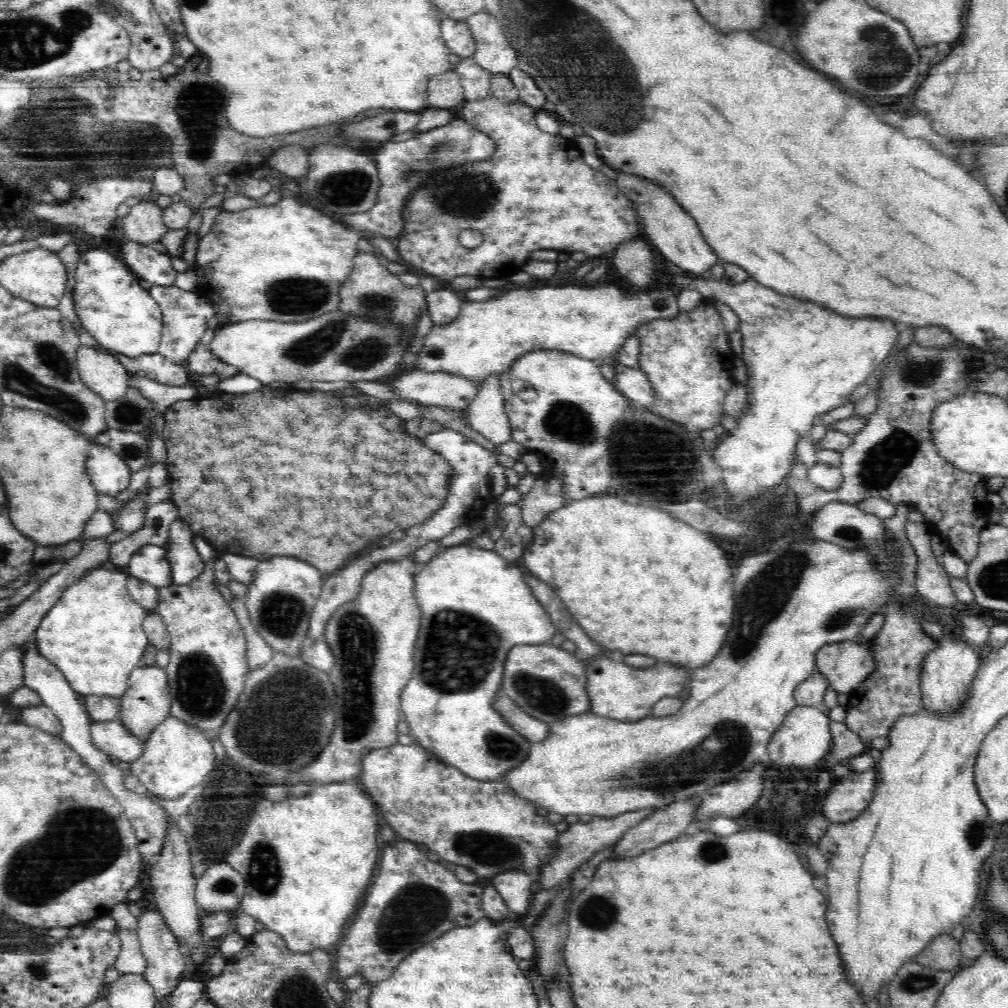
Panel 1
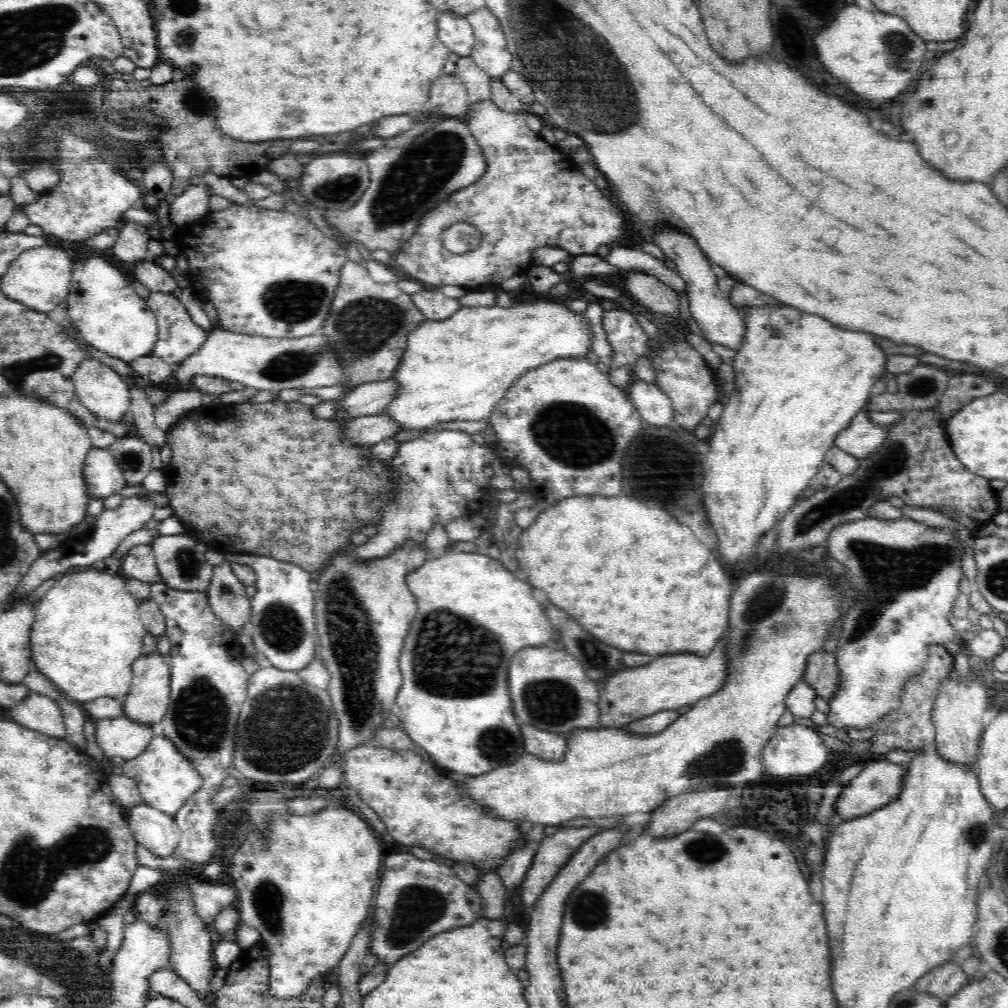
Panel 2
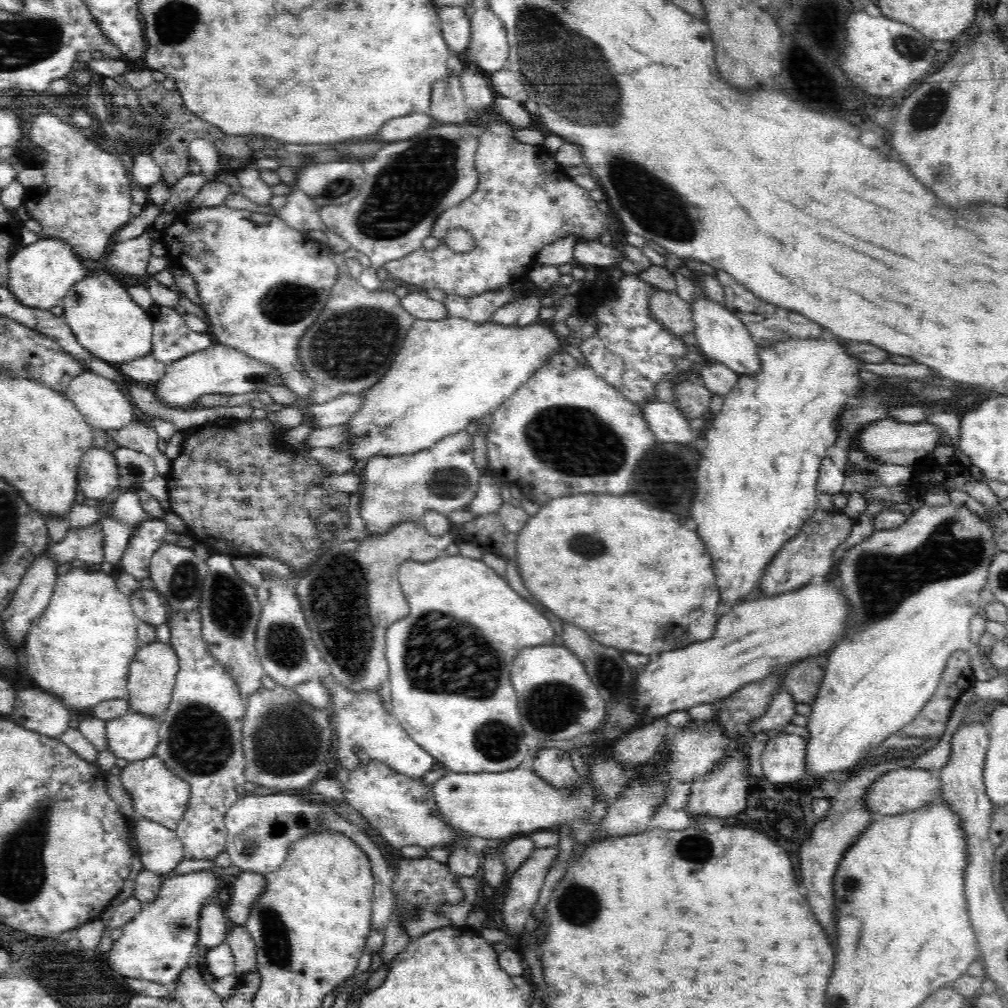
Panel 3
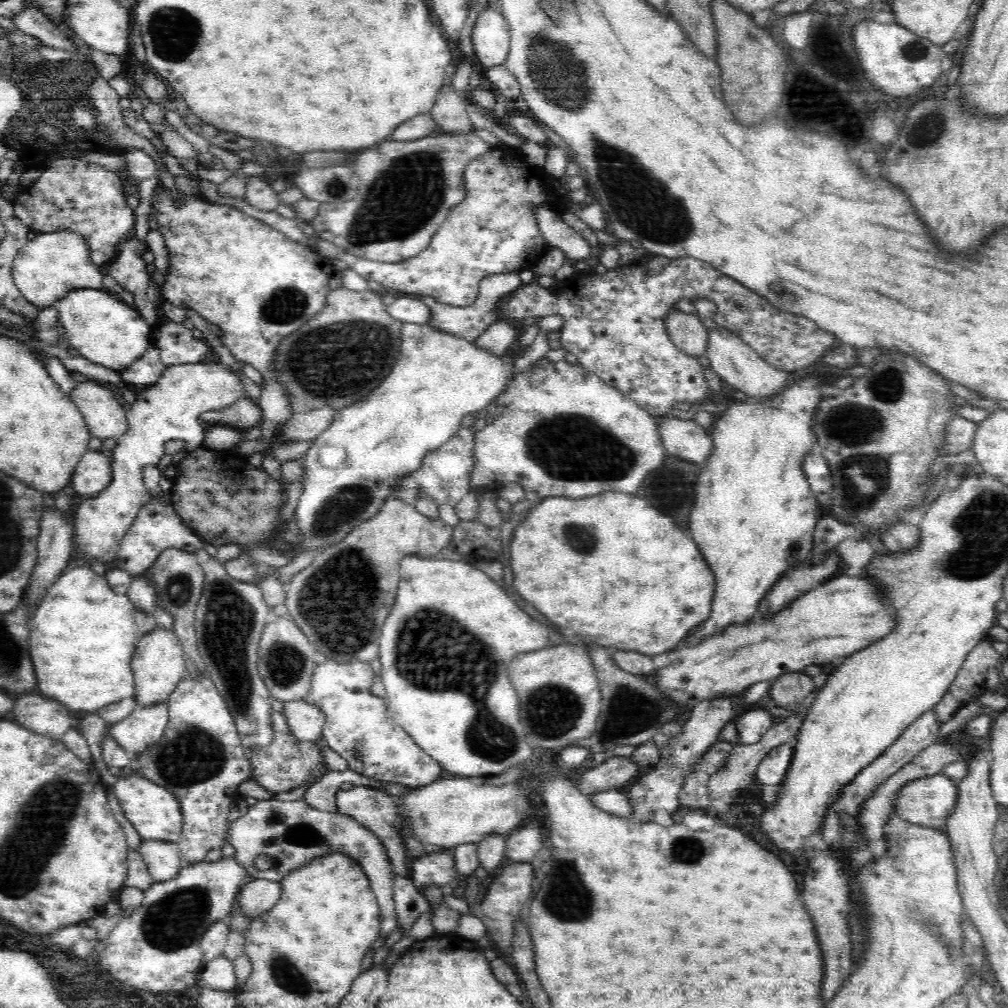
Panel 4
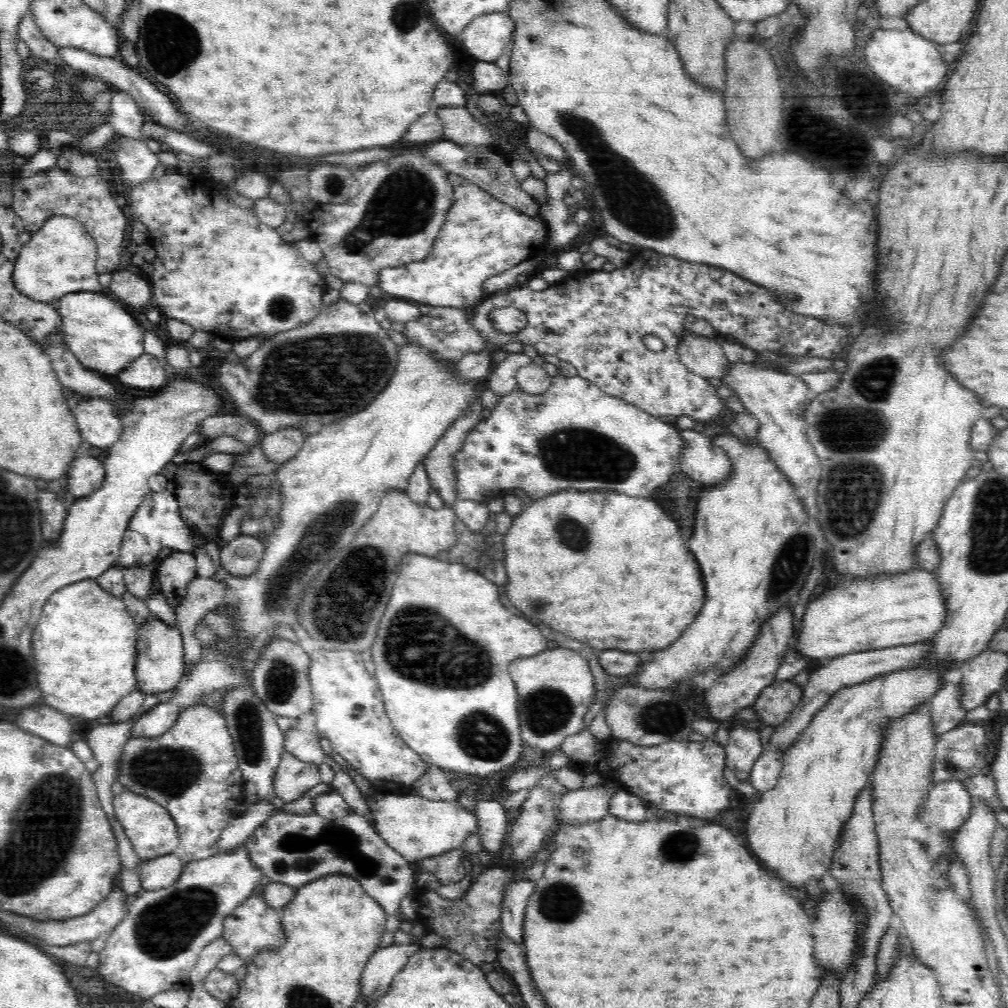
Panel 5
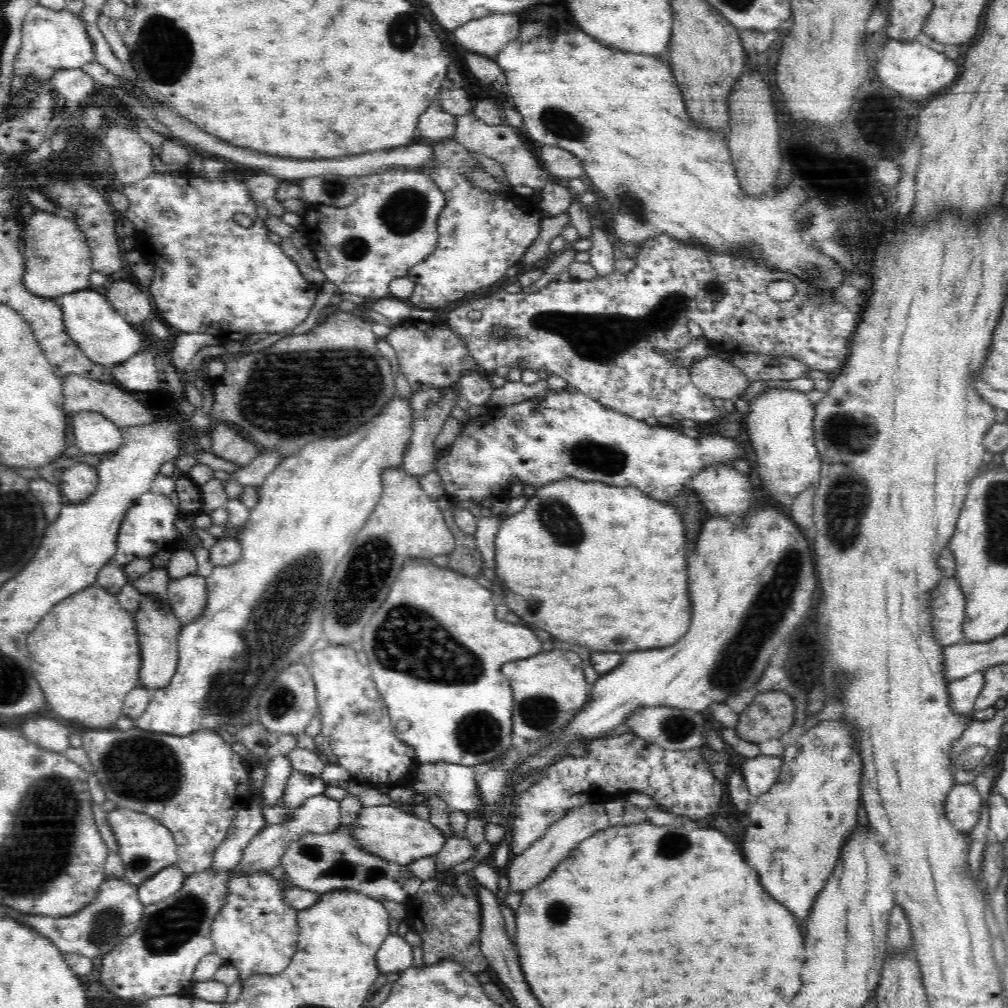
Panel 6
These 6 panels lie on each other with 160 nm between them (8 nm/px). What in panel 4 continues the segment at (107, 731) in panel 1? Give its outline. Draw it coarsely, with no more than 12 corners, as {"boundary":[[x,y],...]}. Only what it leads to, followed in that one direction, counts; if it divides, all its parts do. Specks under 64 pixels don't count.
{"boundary":[[139,706],[108,734],[140,757],[162,739],[169,710]]}

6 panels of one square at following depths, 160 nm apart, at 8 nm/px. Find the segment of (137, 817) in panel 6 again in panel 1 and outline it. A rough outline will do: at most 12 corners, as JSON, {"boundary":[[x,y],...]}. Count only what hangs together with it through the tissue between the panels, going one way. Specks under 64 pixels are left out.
{"boundary":[[177,716],[130,763],[147,795],[174,800],[215,767],[212,742]]}

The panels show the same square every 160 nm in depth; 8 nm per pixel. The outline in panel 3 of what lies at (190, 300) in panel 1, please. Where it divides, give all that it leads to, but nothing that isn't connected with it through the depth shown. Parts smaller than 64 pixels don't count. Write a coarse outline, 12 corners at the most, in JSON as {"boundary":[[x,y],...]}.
{"boundary":[[154,303],[151,354],[170,364],[211,346],[176,309]]}

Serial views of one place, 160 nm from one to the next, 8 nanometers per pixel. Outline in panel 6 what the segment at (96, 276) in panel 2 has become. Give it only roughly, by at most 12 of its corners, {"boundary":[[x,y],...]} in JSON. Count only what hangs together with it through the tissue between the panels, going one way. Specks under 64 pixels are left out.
{"boundary":[[103,290],[56,298],[67,334],[96,365],[142,350]]}

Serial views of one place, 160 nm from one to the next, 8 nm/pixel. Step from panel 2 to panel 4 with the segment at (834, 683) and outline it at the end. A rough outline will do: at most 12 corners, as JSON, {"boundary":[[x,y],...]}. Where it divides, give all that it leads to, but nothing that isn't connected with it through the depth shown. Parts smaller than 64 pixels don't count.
{"boundary":[[804,670],[771,682],[776,706],[797,712],[819,685]]}

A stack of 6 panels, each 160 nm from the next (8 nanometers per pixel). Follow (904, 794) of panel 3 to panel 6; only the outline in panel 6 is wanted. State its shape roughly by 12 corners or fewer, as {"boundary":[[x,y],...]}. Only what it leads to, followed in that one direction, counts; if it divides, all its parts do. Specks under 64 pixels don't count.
{"boundary":[[956,783],[943,802],[944,817],[970,834],[984,800],[972,783]]}

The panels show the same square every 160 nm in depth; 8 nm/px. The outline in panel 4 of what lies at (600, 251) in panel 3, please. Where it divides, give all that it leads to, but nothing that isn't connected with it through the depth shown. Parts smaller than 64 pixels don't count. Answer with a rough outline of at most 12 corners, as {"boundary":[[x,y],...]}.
{"boundary":[[534,210],[538,228],[550,247],[562,250],[568,262],[596,252],[552,210]]}

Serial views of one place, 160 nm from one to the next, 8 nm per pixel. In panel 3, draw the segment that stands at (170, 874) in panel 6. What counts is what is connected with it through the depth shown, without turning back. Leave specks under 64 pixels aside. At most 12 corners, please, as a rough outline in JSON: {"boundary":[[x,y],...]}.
{"boundary":[[134,818],[142,868],[167,878],[182,862],[176,831]]}

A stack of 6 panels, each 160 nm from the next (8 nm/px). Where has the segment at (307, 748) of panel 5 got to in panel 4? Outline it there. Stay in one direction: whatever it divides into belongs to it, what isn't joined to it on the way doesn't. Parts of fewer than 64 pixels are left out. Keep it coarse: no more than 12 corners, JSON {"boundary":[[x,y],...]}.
{"boundary":[[307,701],[286,702],[283,714],[292,737],[318,744],[326,720]]}

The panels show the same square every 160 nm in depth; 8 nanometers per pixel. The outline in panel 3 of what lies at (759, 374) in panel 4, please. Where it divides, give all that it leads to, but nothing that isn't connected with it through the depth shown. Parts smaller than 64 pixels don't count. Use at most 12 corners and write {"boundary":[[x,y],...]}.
{"boundary":[[704,294],[692,306],[706,359],[759,371],[758,348],[732,310]]}

